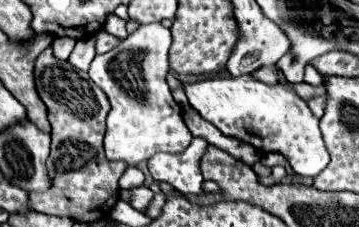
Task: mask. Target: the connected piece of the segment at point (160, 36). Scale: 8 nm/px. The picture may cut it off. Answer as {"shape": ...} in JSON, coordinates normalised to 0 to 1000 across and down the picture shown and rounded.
{"shape":[[[409,101],[370,137],[354,172],[343,172],[320,216],[304,233],[270,242],[248,295],[248,339],[265,374],[287,392],[304,436],[309,489],[298,507],[298,586],[292,586],[292,683],[304,709],[348,709],[354,727],[387,727],[393,709],[415,709],[432,674],[510,674],[538,612],[532,577],[510,533],[504,463],[482,436],[476,392],[465,374],[471,322],[471,198],[476,198],[476,137],[460,128],[448,101]]]}

